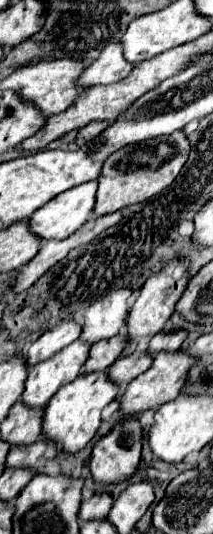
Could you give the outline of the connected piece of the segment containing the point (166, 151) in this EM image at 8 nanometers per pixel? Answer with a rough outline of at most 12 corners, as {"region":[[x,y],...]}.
{"region":[[176,130],[110,154],[94,216],[144,202],[190,154]]}

